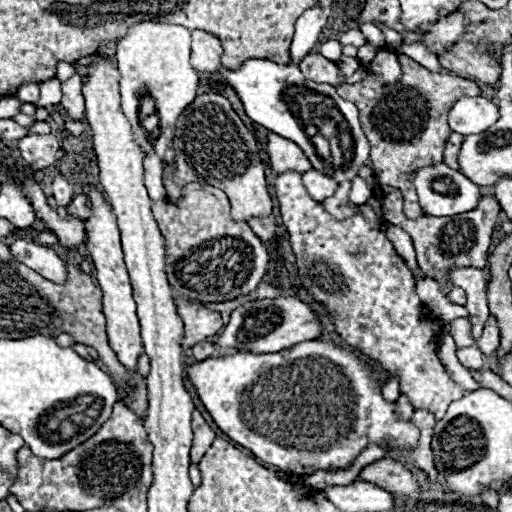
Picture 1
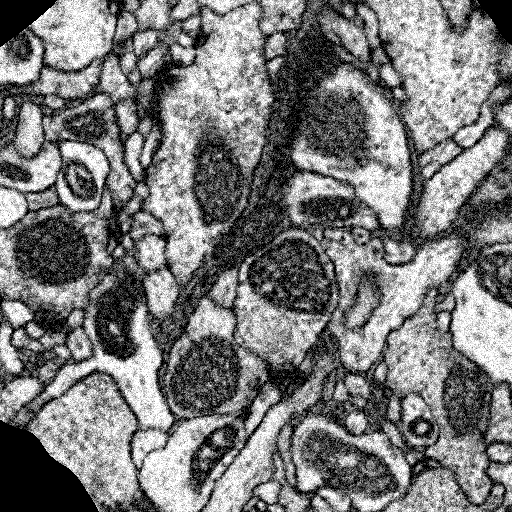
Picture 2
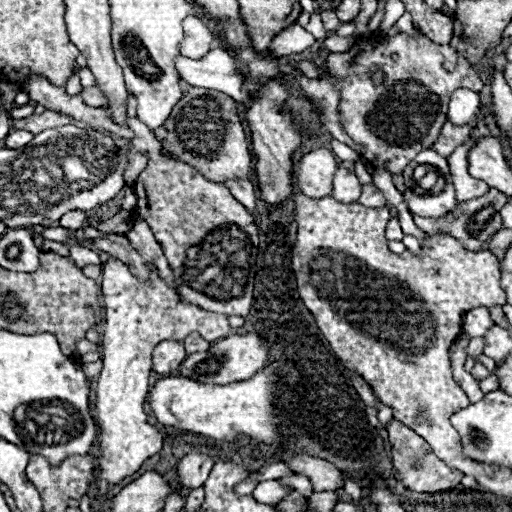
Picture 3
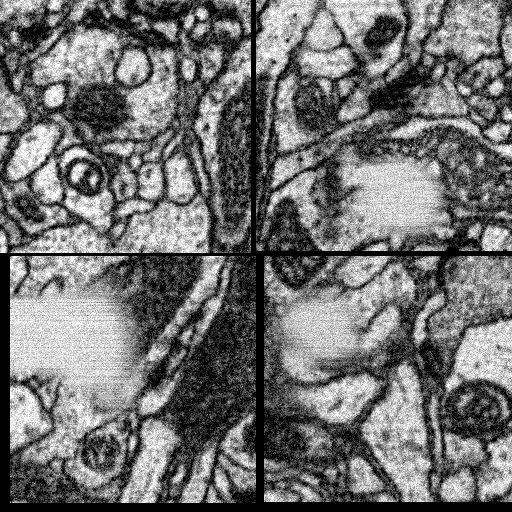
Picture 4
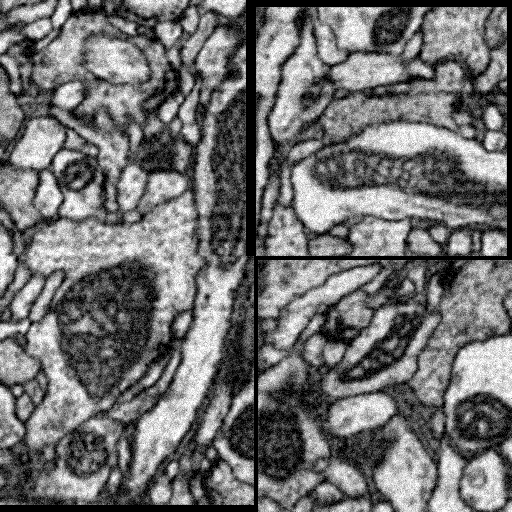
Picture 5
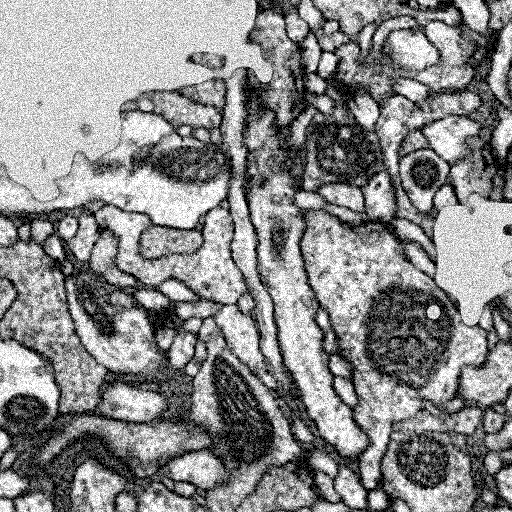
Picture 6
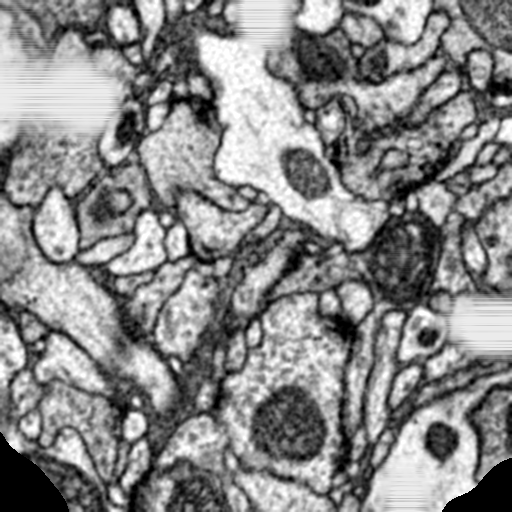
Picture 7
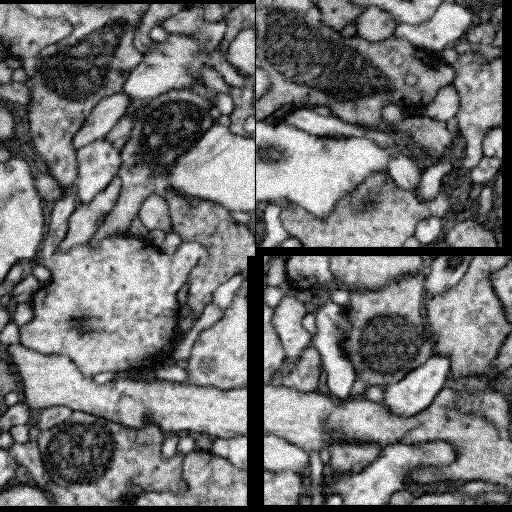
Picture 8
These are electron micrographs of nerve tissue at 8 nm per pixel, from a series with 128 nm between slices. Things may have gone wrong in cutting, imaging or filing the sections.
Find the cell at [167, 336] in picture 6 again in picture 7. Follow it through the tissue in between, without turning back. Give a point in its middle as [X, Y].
[108, 249]

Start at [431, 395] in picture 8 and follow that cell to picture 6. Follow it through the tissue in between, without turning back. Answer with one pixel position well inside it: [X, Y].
[133, 405]

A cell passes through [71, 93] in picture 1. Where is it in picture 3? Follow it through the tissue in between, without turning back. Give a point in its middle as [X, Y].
[92, 96]

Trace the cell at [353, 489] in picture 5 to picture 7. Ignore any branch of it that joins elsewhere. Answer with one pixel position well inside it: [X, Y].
[64, 360]

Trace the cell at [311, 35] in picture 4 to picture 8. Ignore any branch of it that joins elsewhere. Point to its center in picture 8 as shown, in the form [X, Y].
[372, 25]

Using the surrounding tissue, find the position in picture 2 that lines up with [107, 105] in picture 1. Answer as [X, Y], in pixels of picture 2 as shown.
[253, 468]

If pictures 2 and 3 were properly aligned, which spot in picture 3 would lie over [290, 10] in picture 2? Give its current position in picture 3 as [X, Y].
[407, 453]

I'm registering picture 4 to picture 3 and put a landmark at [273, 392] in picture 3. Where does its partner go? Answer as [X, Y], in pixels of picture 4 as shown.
[248, 382]

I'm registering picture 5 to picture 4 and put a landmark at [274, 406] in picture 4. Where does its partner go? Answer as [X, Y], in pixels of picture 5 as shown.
[269, 421]

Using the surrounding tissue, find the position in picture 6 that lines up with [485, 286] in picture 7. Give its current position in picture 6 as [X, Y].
[419, 93]

